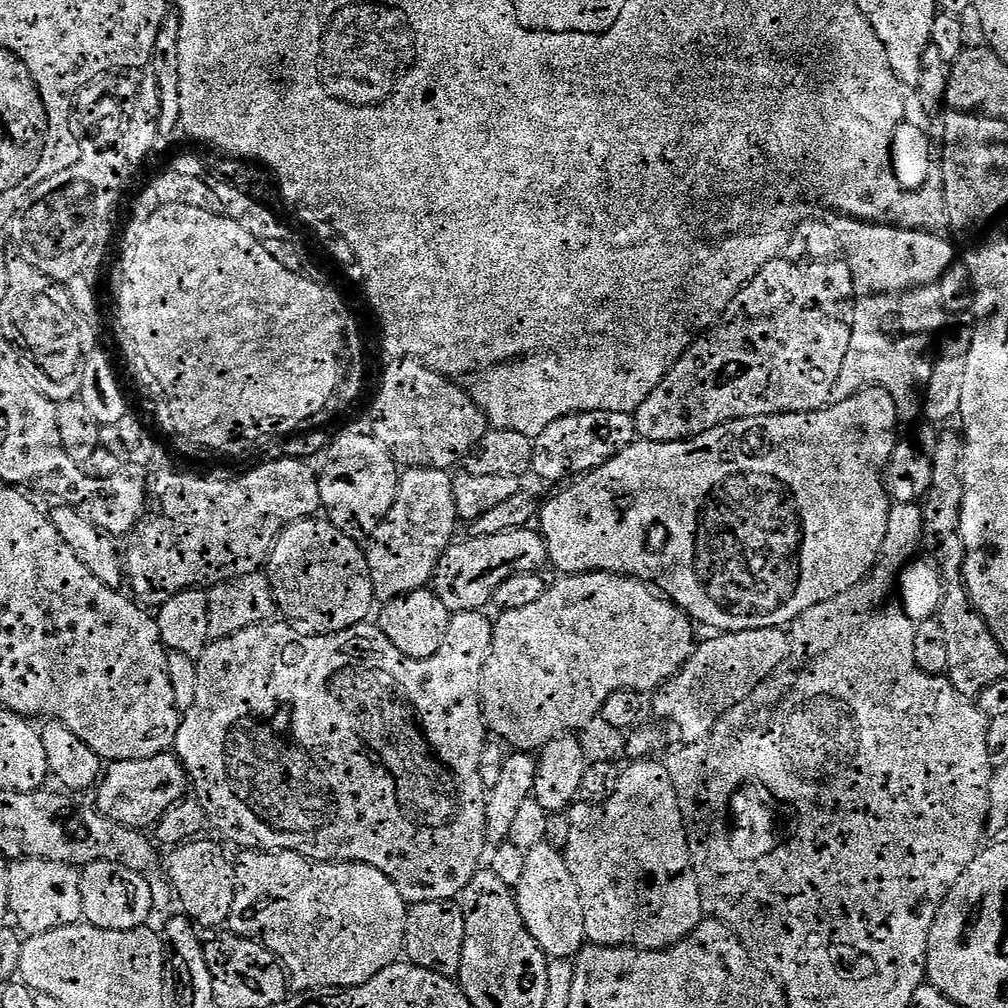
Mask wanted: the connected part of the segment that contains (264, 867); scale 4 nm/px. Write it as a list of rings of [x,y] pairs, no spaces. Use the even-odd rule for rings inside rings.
[[[244,850],[239,855],[236,868],[234,864],[232,909],[227,927],[237,936],[255,940],[271,950],[297,993],[357,988],[367,980],[376,980],[382,970],[401,959],[409,905],[382,870],[365,864],[313,862],[296,852]]]

